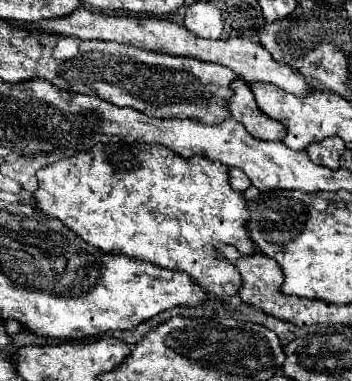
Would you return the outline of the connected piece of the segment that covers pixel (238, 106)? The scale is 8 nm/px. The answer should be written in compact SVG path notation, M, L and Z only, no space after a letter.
M232 81L230 83L234 95L228 99L228 109L232 117L246 127L246 131L256 139L266 141L282 141L284 139L284 127L280 121L272 121L266 117L256 105L254 95L250 93L248 83L244 81Z

